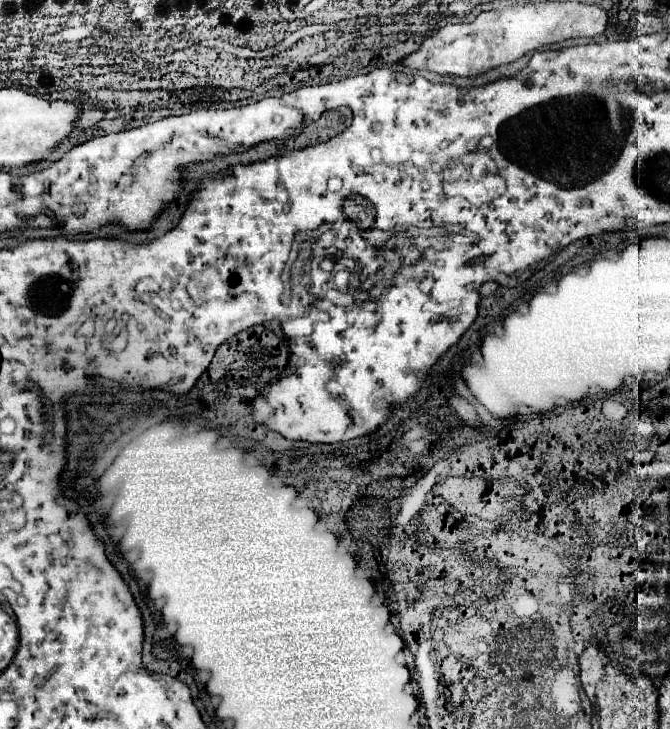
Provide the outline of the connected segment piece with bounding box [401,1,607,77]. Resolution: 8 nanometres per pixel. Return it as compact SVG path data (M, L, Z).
M547 1L547 3L533 3L533 5L507 5L503 9L483 11L475 21L471 23L451 23L441 27L437 33L427 37L421 47L401 59L401 65L407 65L411 69L427 69L439 75L457 75L457 77L477 77L481 73L487 73L489 69L495 69L499 65L507 65L511 61L517 61L529 51L535 51L545 45L553 45L567 39L579 39L579 37L593 37L601 35L607 25L607 13L597 5L585 5L575 1Z

